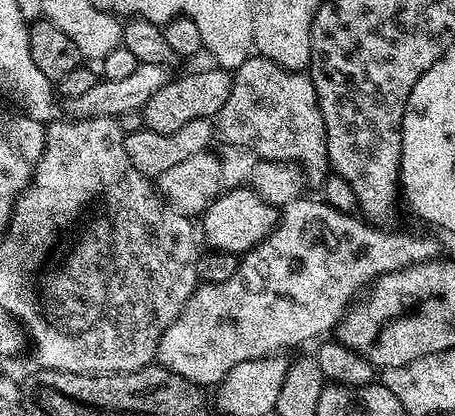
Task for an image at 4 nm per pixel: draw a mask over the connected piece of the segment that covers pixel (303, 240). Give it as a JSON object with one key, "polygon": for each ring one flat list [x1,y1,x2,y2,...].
{"polygon":[[303,196,281,207,278,224,274,227,274,231,259,246,254,246,252,249,247,250,245,254,241,255,238,263,238,271,228,280,215,283,202,282,198,285,194,290,194,294,184,304,184,308,180,314,176,316,176,320,172,320,170,327,160,336,160,344,158,345,156,355,157,365,176,372,176,376,184,376,184,380,192,380,196,385,203,388,217,387,218,383,224,381,228,376,228,372,232,372,232,368,236,368,236,364,244,364,244,360,268,358,277,355,279,352,286,352,282,350,288,349,289,346,298,346,301,342,308,341,309,338,319,337,318,339,321,339,323,336,326,336,321,336,321,334,326,334,329,330,331,333,337,327,338,321,350,309,355,299,378,278,385,274,396,272,397,270,403,270,409,266,415,266,421,262,433,262,439,257,437,240,429,238,426,234,389,234,389,229,367,224,361,217,355,216,353,213,338,210,336,207,330,206,317,197,314,198]]}

